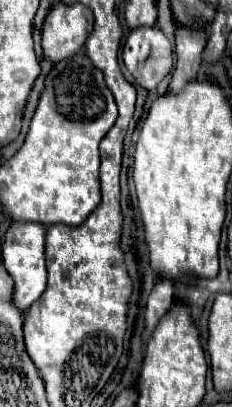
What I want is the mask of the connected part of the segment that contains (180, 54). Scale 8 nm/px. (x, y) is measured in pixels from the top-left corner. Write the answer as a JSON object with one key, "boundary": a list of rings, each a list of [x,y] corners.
{"boundary":[[[177,28],[177,64],[171,78],[171,92],[183,90],[187,82],[195,80],[201,68],[201,52],[205,48],[207,34],[203,30],[189,30],[189,28]]]}

